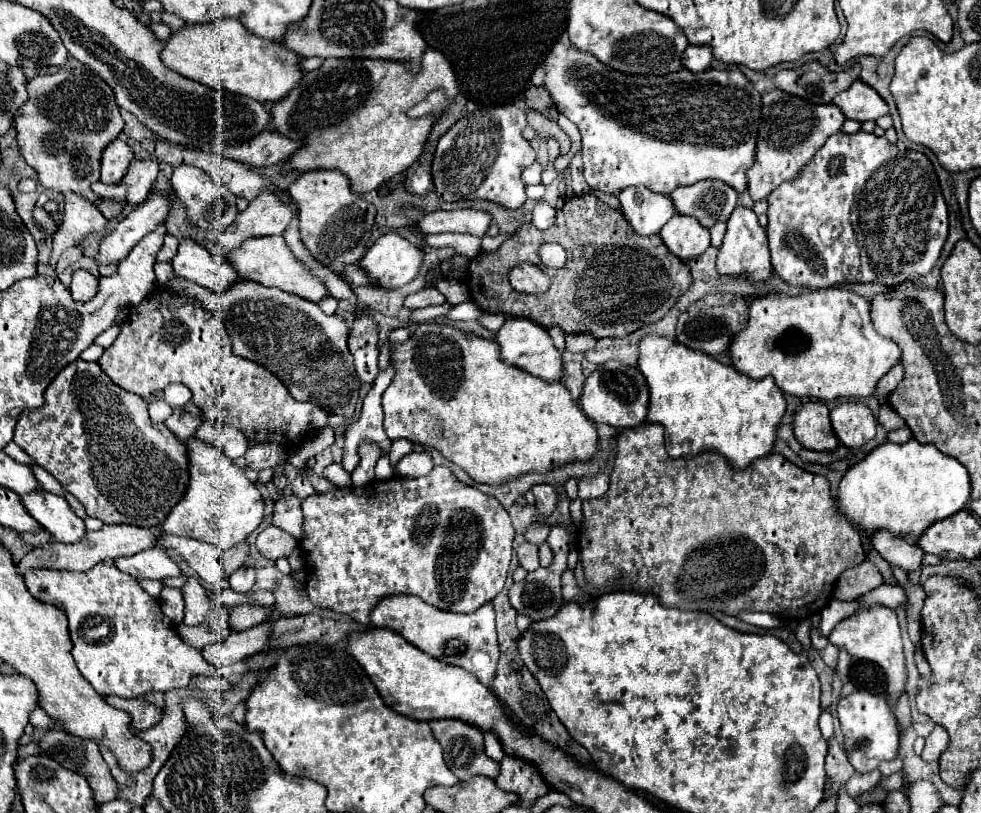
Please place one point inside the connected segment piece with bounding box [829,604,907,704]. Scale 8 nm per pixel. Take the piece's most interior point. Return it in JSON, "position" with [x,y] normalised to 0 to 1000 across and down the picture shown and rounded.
{"position":[889,780]}

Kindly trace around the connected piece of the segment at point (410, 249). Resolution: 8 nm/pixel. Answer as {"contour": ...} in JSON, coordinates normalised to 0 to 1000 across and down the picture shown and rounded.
{"contour":[[[407,288],[386,290],[370,312],[366,325],[378,337],[388,354],[401,357],[419,347],[433,320],[433,308]]]}

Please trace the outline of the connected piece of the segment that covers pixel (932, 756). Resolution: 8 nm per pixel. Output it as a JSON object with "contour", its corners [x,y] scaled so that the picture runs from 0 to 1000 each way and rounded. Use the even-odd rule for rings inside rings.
{"contour":[[[953,891],[951,900],[949,900],[947,908],[945,908],[945,915],[943,915],[943,920],[941,920],[939,932],[941,932],[943,937],[957,935],[957,930],[961,927],[961,923],[963,923],[965,915],[967,915],[965,910],[967,910],[967,903],[963,900],[963,895],[959,895],[957,891]]]}

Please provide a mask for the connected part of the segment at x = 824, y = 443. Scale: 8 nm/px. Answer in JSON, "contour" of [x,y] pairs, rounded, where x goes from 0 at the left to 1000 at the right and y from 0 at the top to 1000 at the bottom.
{"contour":[[[835,492],[823,494],[814,502],[808,517],[808,526],[810,539],[823,554],[851,556],[855,551],[855,541],[845,519],[845,502]]]}

